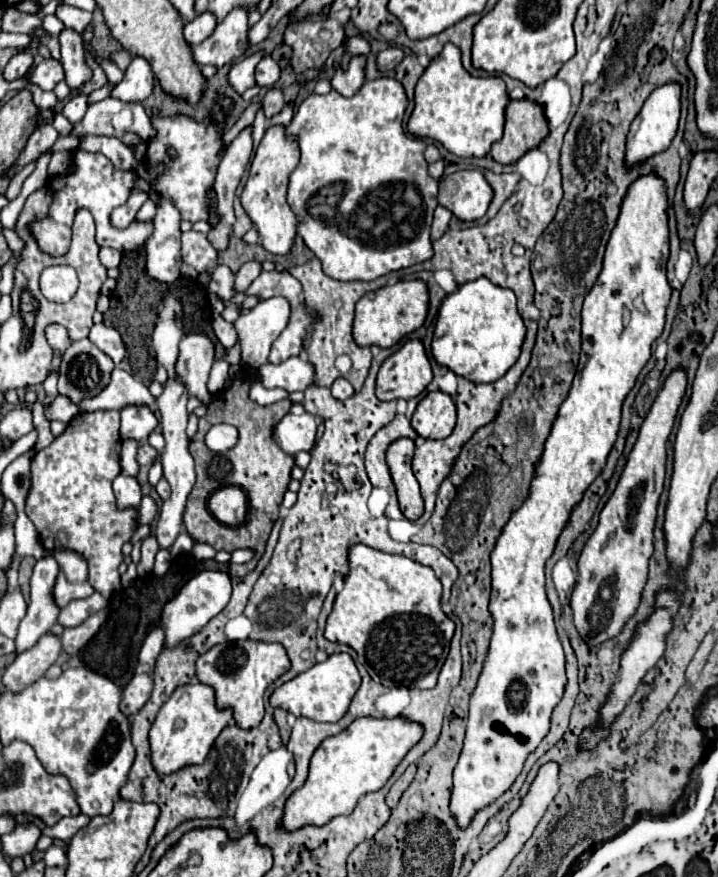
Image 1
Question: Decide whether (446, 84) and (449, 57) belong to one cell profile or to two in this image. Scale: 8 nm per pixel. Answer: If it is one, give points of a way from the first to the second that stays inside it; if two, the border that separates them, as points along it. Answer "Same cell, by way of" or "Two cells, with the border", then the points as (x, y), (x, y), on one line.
Same cell, by way of (448, 71)

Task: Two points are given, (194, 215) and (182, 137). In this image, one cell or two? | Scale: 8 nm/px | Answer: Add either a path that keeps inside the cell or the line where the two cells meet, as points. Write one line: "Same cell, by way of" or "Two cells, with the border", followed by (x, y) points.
Same cell, by way of (200, 200)

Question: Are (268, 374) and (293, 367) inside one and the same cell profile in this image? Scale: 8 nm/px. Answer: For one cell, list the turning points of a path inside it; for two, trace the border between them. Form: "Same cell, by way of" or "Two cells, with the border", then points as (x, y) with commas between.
Same cell, by way of (280, 372)

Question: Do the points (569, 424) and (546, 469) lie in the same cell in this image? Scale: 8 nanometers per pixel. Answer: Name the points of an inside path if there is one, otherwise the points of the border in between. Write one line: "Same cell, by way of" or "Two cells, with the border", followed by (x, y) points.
Same cell, by way of (551, 446)

